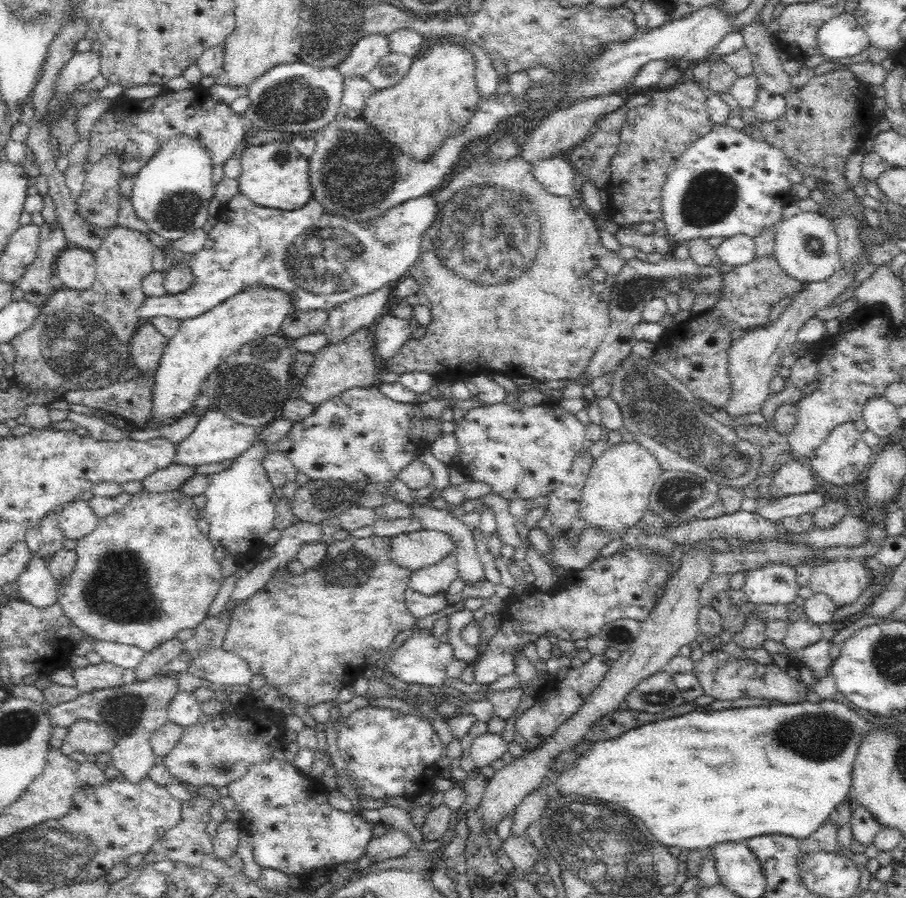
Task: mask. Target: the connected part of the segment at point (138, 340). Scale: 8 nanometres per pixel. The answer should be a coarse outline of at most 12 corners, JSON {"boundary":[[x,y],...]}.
{"boundary":[[150,322],[130,340],[140,379],[158,368],[168,341]]}

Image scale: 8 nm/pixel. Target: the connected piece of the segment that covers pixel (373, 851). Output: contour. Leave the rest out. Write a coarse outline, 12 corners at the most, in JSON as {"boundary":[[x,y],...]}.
{"boundary":[[390,829],[372,838],[364,856],[383,862],[413,847],[406,833]]}

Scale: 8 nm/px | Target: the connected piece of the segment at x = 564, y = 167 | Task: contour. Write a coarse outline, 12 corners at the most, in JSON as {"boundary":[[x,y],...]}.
{"boundary":[[564,155],[532,162],[532,175],[554,196],[580,198]]}

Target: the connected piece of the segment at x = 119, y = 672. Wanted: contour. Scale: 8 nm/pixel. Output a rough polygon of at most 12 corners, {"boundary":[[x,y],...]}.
{"boundary":[[106,662],[74,668],[81,694],[136,681]]}

